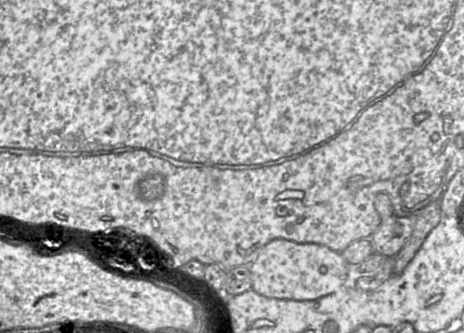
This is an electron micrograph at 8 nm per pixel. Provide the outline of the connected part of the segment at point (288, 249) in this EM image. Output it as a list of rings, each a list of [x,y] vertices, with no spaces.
[[[274,239],[266,244],[249,267],[252,290],[268,298],[286,300],[319,299],[334,293],[354,277],[340,252],[320,244],[285,239]]]

